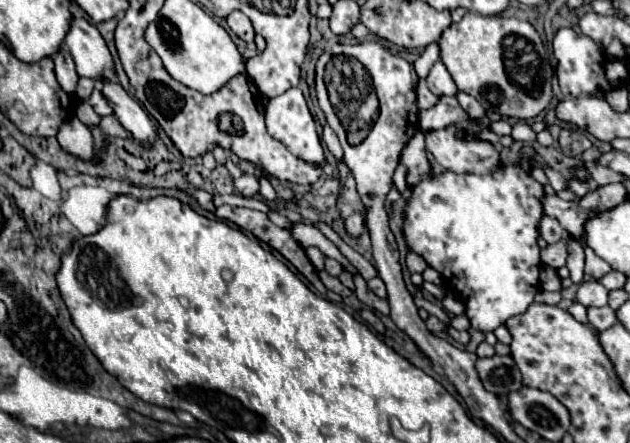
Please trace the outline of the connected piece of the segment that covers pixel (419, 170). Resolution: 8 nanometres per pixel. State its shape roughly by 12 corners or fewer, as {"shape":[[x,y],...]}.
{"shape":[[420,131],[406,143],[400,163],[410,189],[432,177]]}

